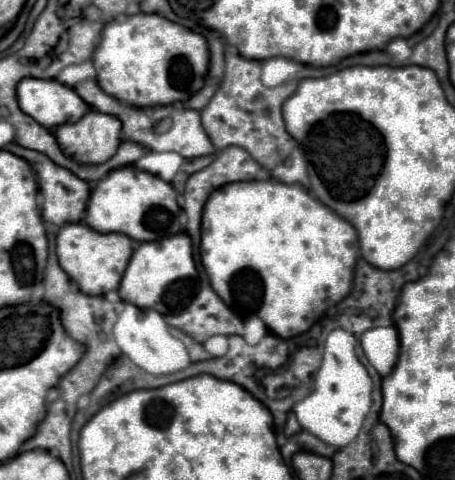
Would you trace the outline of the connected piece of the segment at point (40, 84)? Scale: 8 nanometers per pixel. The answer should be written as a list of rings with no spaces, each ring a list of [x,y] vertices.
[[[23,78],[17,84],[19,108],[37,120],[43,128],[55,128],[65,122],[77,122],[89,112],[79,94],[57,80]]]

